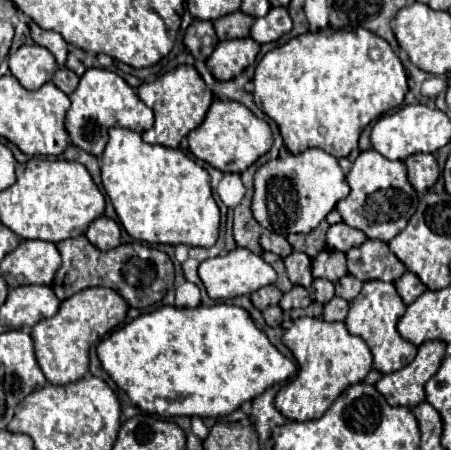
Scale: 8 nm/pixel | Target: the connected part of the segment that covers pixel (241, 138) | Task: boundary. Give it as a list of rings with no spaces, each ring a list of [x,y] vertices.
[[[215,100],[207,110],[207,116],[201,122],[201,126],[191,130],[187,140],[189,140],[189,150],[193,152],[195,158],[209,162],[221,172],[245,172],[259,156],[269,152],[273,144],[273,134],[269,124],[257,118],[241,102]]]

